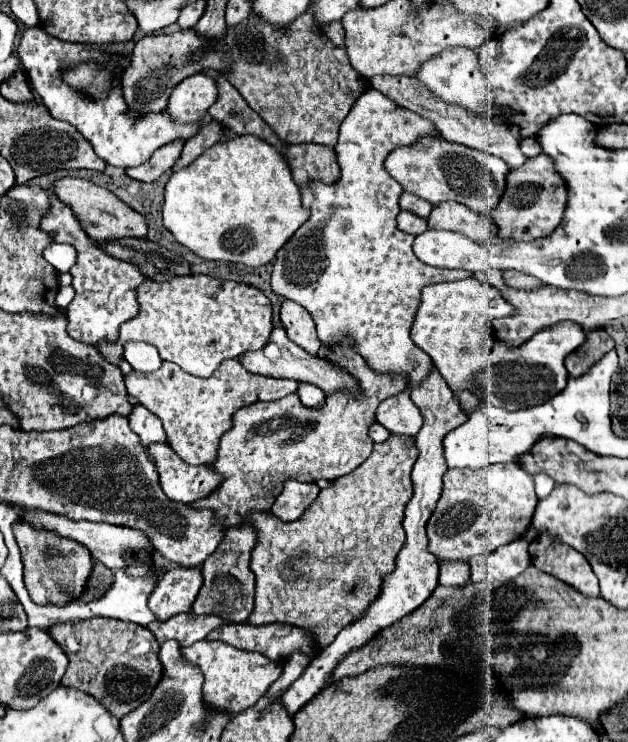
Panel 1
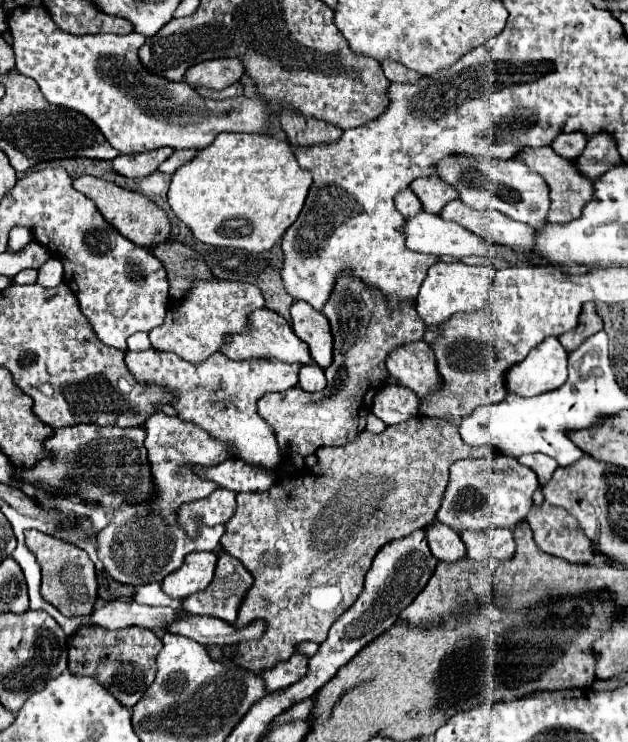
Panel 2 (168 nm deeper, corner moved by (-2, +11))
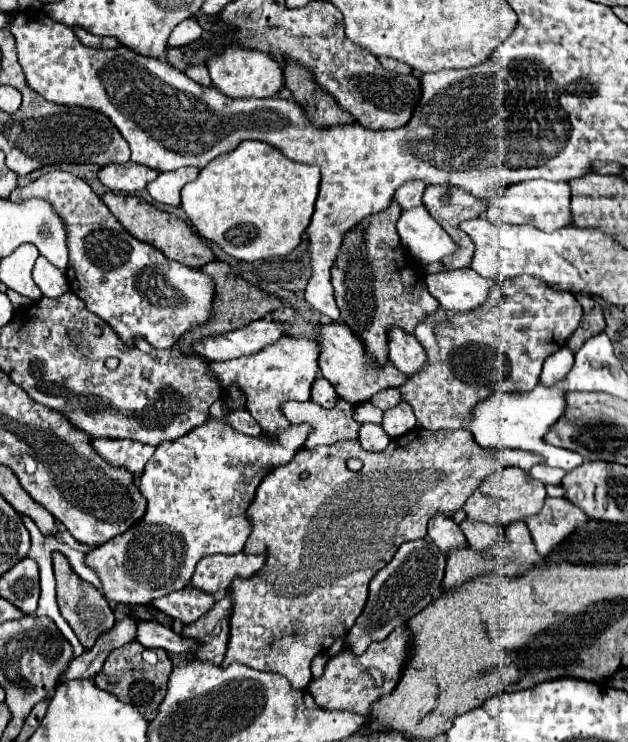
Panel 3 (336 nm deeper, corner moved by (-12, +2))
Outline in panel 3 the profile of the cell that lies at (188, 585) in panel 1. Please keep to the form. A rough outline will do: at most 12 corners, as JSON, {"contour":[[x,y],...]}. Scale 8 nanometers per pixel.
{"contour":[[264,554],[204,556],[190,584],[224,594],[234,578],[254,576]]}

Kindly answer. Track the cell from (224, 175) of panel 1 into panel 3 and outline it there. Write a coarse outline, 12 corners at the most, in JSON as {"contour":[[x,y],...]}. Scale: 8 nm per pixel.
{"contour":[[242,142],[182,188],[202,238],[244,262],[290,254],[321,170]]}

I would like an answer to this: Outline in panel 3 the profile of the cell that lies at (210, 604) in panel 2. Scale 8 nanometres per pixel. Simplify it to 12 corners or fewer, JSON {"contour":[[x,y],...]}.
{"contour":[[230,594],[184,626],[198,642],[194,660],[222,664],[228,644]]}

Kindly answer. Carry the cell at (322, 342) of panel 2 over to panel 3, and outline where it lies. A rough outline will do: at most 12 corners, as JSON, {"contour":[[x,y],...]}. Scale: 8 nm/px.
{"contour":[[320,324],[320,372],[350,404],[408,376],[346,324]]}

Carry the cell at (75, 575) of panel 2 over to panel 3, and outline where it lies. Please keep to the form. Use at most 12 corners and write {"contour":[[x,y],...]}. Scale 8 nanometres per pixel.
{"contour":[[54,554],[60,612],[86,650],[116,622],[106,598]]}

